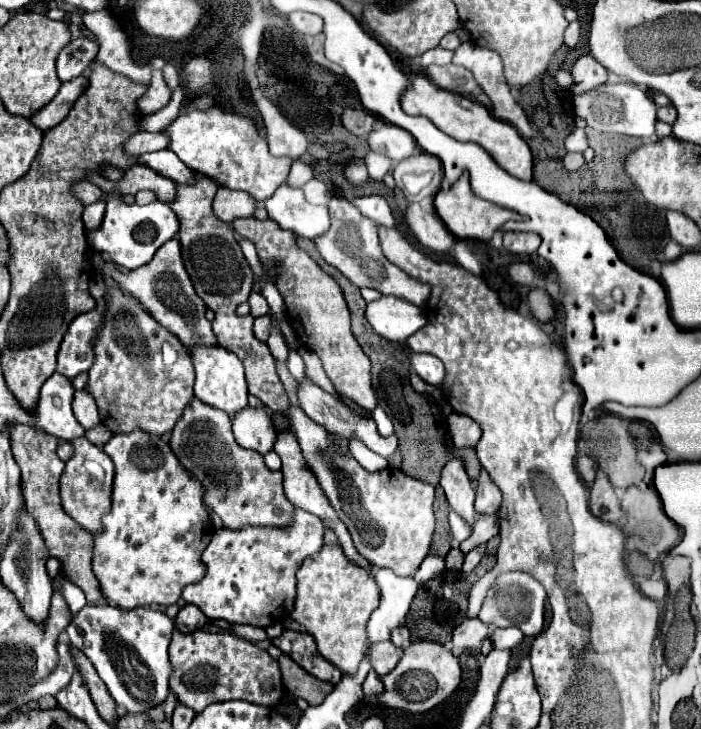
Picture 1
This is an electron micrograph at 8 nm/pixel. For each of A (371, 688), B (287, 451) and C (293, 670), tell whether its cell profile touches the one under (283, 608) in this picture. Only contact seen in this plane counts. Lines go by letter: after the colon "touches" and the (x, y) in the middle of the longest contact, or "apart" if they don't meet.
A: apart
B: touches (312, 514)
C: apart

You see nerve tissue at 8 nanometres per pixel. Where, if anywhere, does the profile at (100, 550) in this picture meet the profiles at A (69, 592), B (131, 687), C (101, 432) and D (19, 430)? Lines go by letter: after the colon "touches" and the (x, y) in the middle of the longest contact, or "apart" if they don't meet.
A: apart
B: touches (132, 608)
C: touches (107, 440)
D: touches (94, 571)

